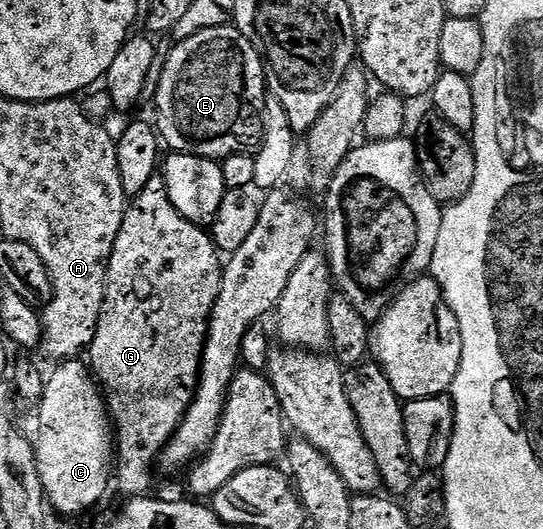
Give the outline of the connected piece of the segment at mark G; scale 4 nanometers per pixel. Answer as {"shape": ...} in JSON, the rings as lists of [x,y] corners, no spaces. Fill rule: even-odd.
{"shape":[[[160,174],[152,176],[150,182],[146,182],[146,190],[142,190],[142,194],[131,197],[130,203],[127,205],[127,211],[124,213],[124,221],[118,230],[118,238],[114,242],[112,256],[108,260],[107,265],[108,279],[104,293],[104,305],[100,308],[100,320],[96,323],[96,333],[90,347],[87,349],[86,356],[90,361],[91,375],[103,393],[107,403],[107,410],[110,413],[111,423],[114,425],[114,448],[118,453],[118,463],[114,468],[114,476],[117,481],[120,479],[120,492],[124,495],[124,498],[131,498],[153,491],[151,489],[152,467],[158,464],[164,447],[171,440],[176,429],[179,428],[182,418],[194,398],[196,384],[200,381],[200,359],[204,353],[204,343],[208,333],[208,319],[212,316],[214,302],[218,298],[218,290],[224,277],[224,270],[222,267],[222,253],[216,247],[211,235],[201,225],[193,224],[192,221],[187,220],[176,209],[174,202],[170,202],[170,194],[166,190],[166,182],[163,175]]]}

